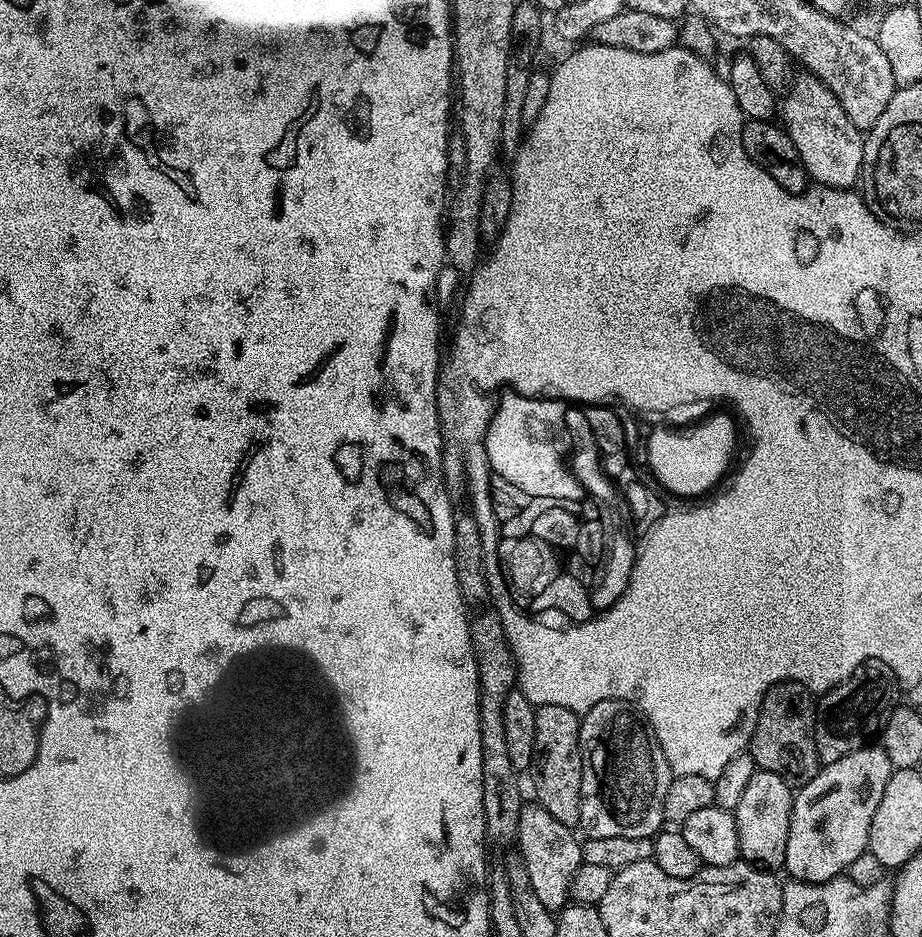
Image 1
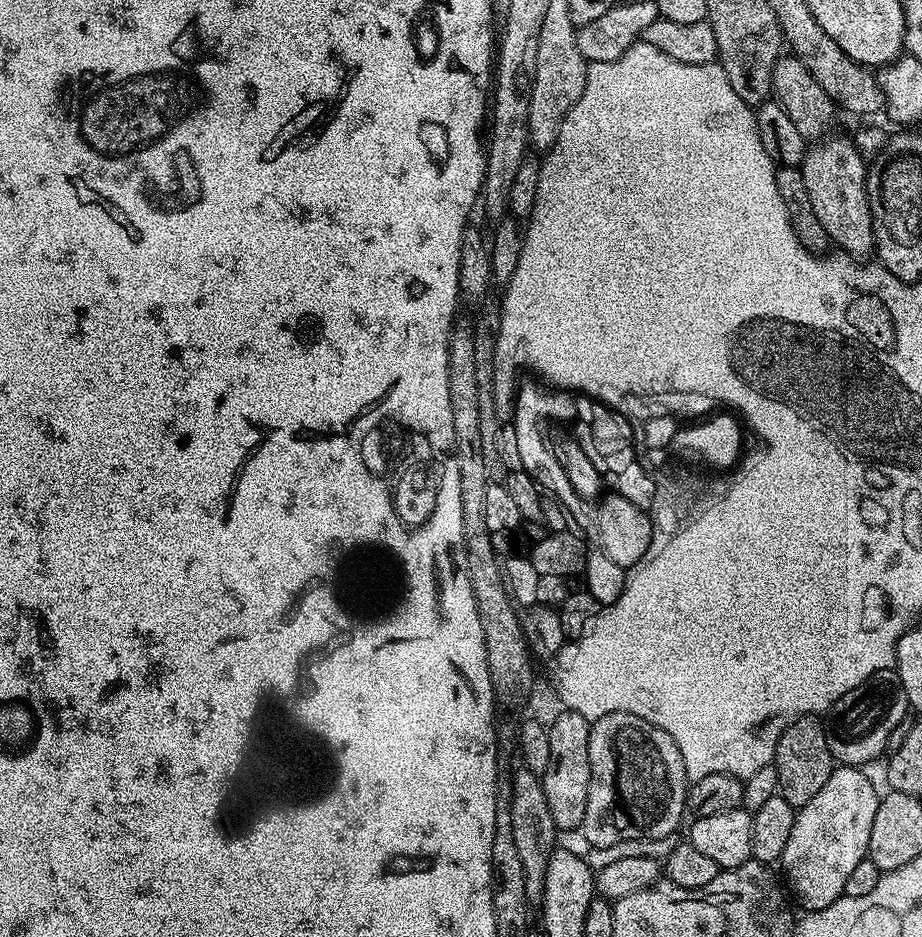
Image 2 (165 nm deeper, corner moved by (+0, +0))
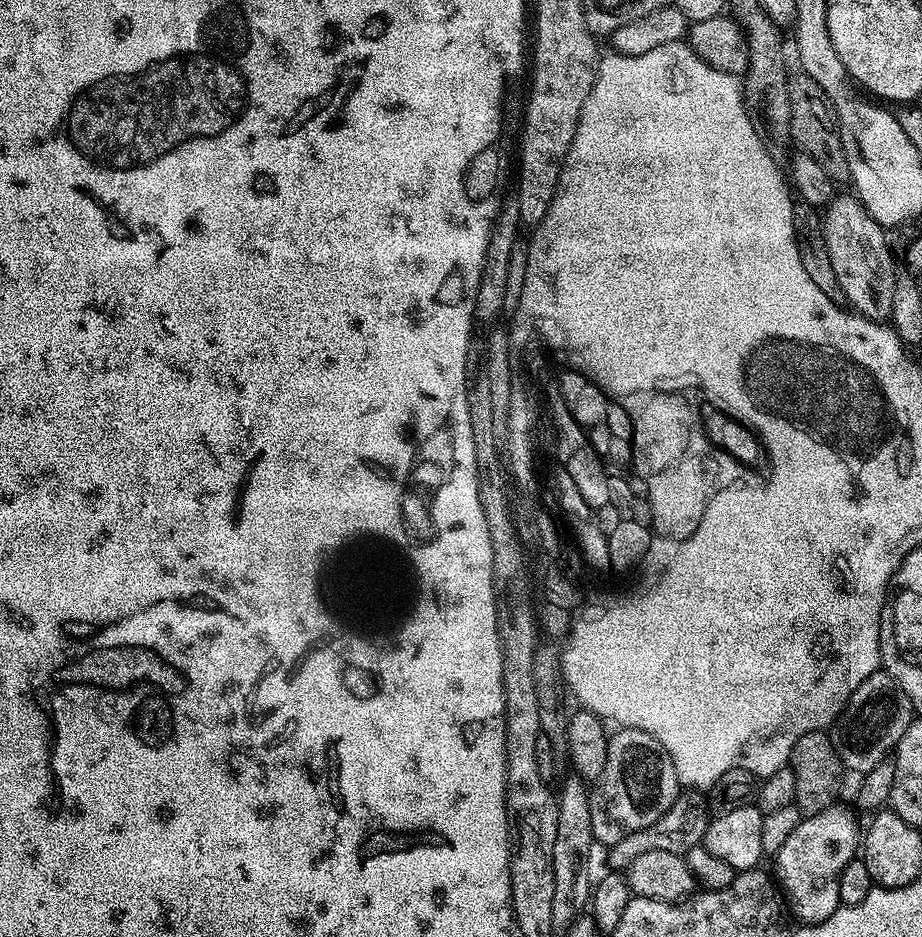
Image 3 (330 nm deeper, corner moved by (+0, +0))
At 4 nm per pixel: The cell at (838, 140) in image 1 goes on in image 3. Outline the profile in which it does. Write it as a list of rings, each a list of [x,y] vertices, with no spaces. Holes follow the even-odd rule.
[[[837,195],[822,212],[826,246],[830,250],[830,262],[834,266],[834,274],[838,274],[838,286],[842,286],[845,301],[859,315],[873,322],[887,321],[894,306],[898,271],[896,272],[896,264],[892,261],[892,252],[888,249],[888,240],[884,237],[887,236],[886,229],[878,222],[874,222],[874,218],[870,218],[870,214],[855,195],[839,196]]]

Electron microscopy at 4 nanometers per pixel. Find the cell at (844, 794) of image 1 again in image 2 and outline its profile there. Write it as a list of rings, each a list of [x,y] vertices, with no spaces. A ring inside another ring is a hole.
[[[856,766],[833,767],[826,786],[796,809],[794,827],[778,864],[784,867],[783,879],[786,884],[788,879],[787,887],[790,892],[792,887],[805,913],[822,910],[845,895],[852,882],[850,874],[868,855],[870,830],[874,830],[874,814],[878,814],[881,797],[876,796],[876,788],[864,772]]]

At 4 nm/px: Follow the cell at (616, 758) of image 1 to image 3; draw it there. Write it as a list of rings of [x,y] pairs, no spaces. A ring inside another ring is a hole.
[[[617,727],[615,731],[608,737],[606,770],[602,770],[595,785],[590,810],[592,839],[603,846],[614,845],[626,834],[654,826],[662,814],[671,810],[682,791],[670,754],[653,736],[637,728]]]

